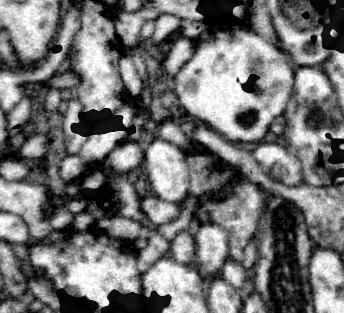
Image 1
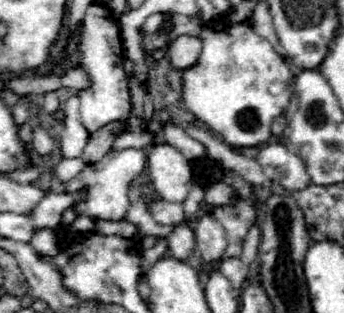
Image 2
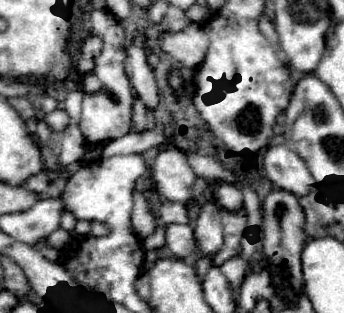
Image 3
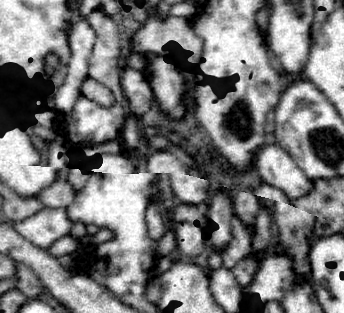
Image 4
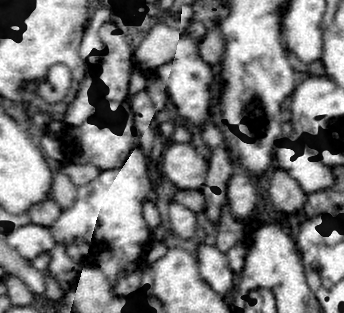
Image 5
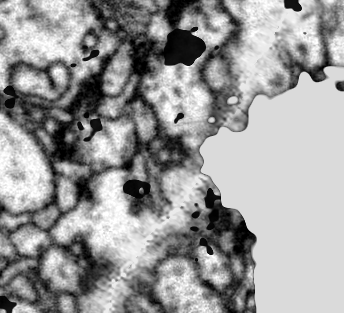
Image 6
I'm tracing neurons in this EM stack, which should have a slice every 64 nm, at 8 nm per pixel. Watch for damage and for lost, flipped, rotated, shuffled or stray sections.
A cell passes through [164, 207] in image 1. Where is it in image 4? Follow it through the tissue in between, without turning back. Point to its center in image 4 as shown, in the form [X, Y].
[191, 214]

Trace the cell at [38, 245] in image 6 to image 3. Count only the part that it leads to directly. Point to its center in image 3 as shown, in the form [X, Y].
[29, 228]

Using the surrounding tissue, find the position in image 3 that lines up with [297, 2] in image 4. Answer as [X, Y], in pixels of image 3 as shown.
[308, 4]

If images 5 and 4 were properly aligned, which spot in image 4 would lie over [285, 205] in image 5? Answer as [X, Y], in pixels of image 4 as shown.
[292, 220]

